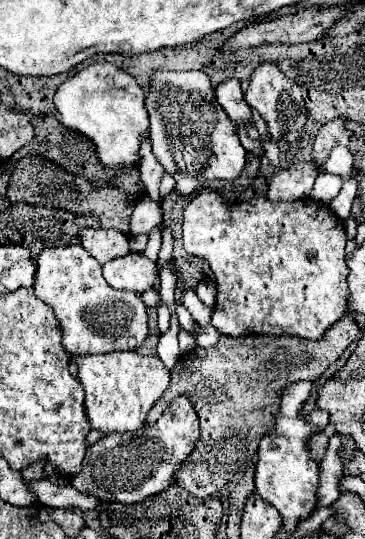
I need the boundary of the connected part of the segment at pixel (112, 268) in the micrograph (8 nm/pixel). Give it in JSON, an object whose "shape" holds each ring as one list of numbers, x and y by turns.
{"shape":[[130,252,128,256,110,260,102,266,106,282,118,290,128,290,142,294,156,284,156,262,148,260,144,254]]}

